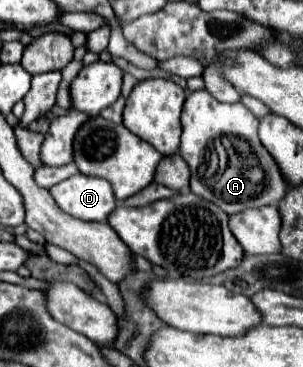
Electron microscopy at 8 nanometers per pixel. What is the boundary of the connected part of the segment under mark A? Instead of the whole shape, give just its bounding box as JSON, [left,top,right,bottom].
[179,90,287,214]

